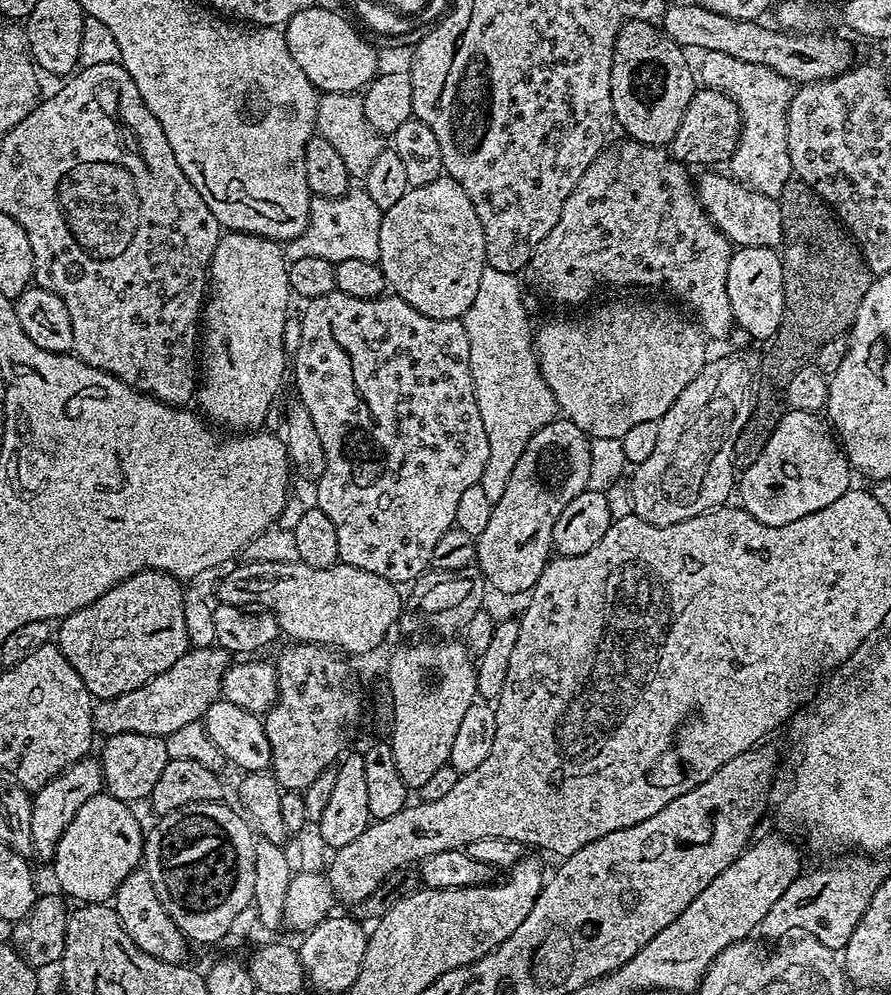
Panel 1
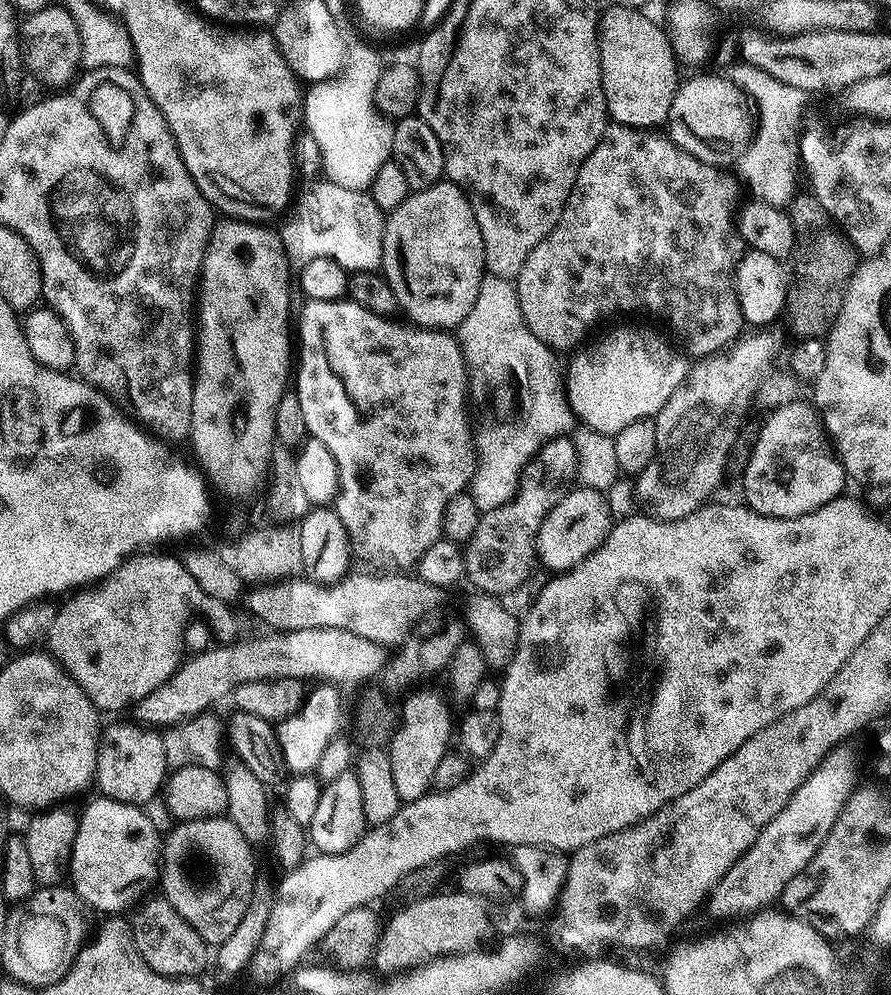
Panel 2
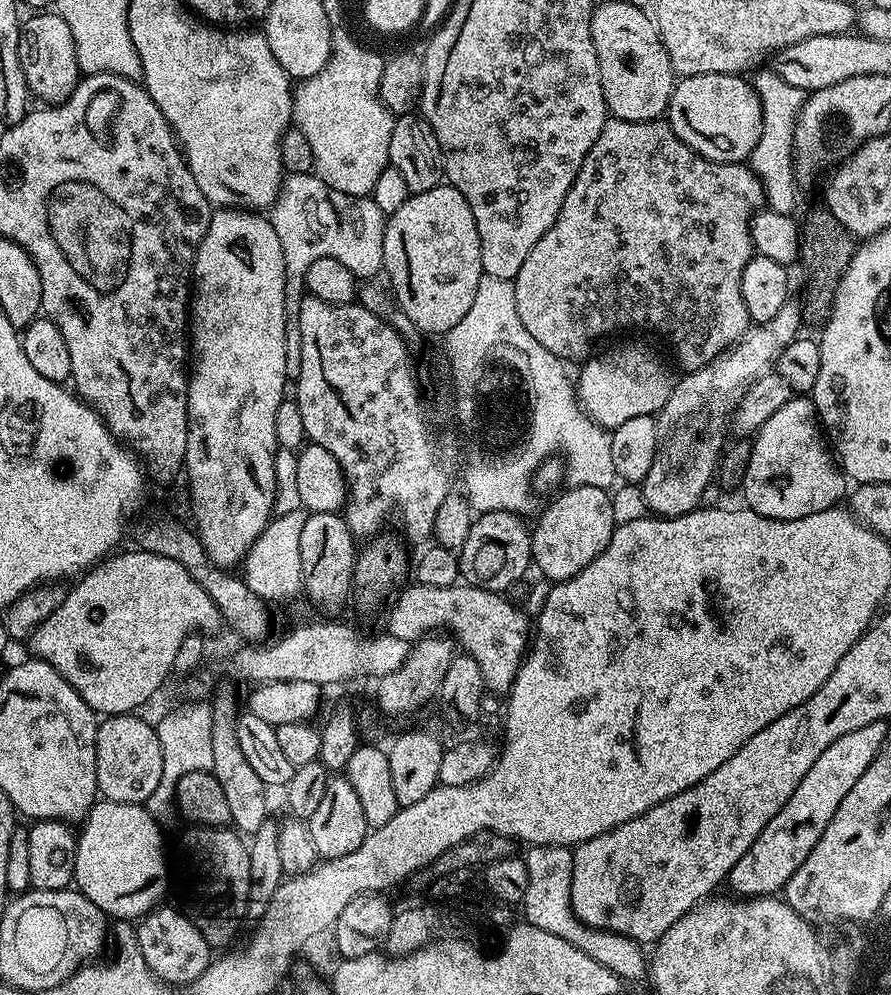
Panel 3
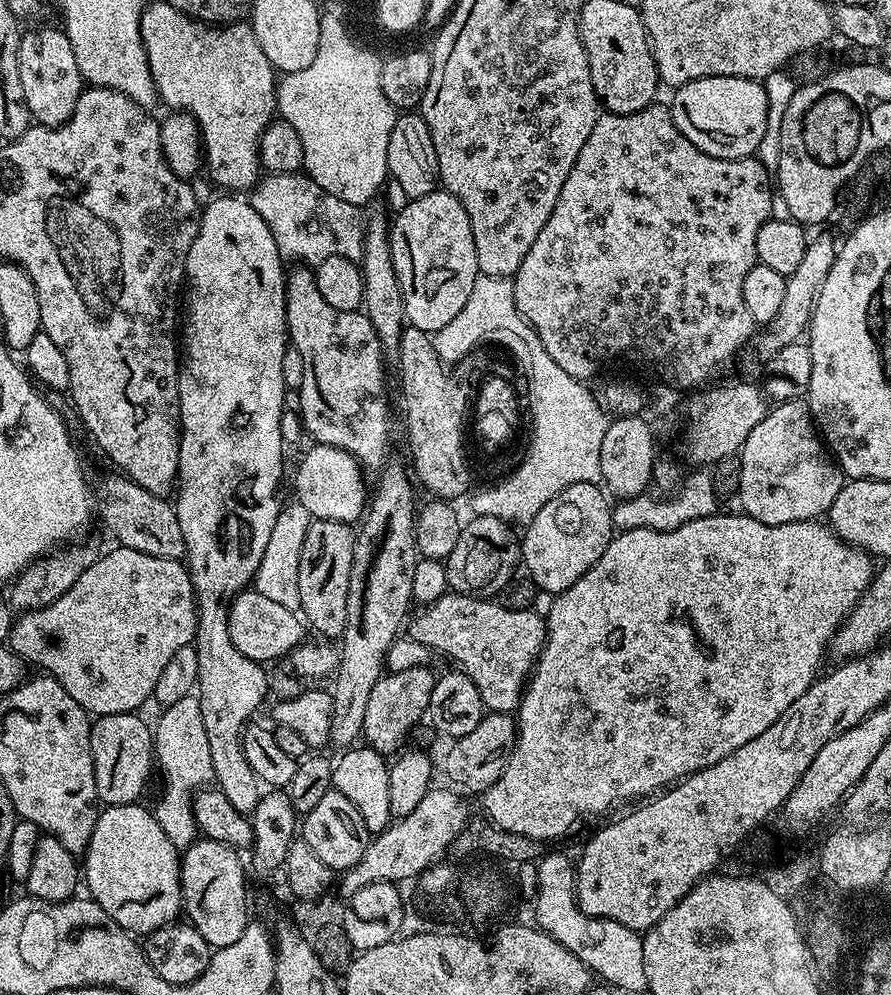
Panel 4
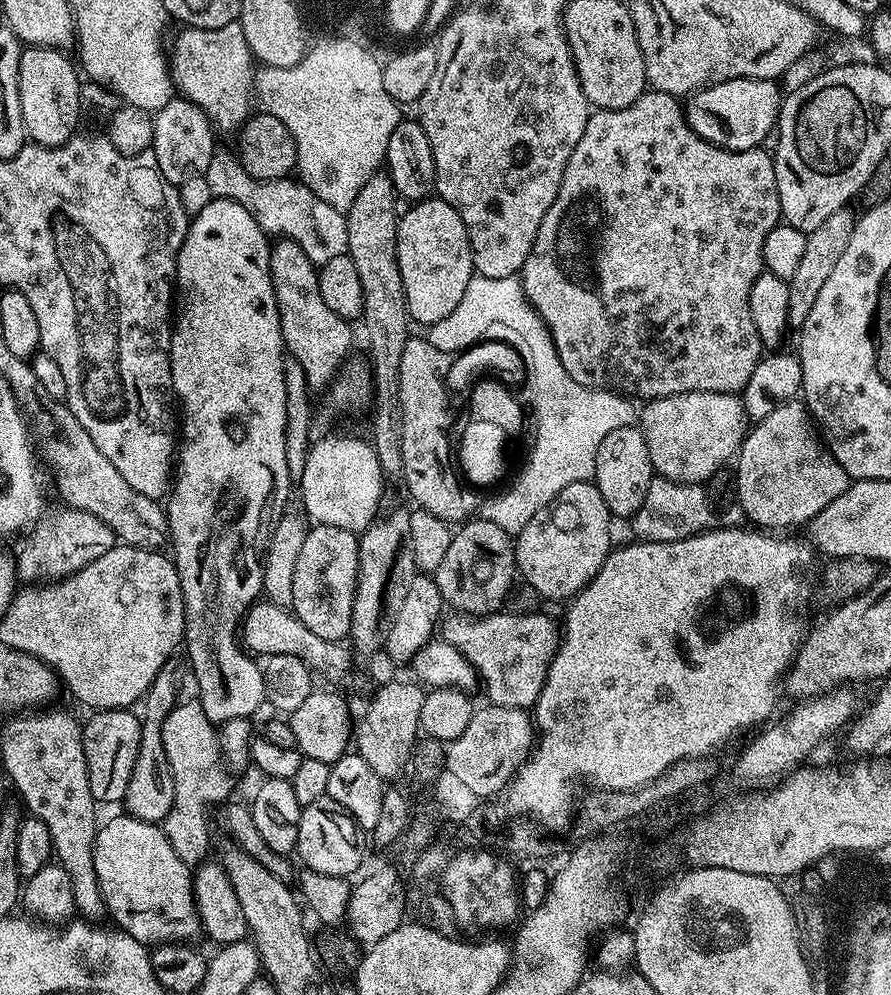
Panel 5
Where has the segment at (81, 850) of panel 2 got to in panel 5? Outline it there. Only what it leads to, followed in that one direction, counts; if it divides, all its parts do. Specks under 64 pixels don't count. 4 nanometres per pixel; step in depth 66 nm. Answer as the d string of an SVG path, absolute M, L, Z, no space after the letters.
M121 814L113 820L99 825L94 846L94 870L104 899L107 915L112 915L111 923L119 931L130 934L145 946L170 944L173 942L192 942L201 935L200 920L196 917L196 905L192 899L193 873L188 872L185 857L179 856L170 846L163 827L139 820L137 816Z

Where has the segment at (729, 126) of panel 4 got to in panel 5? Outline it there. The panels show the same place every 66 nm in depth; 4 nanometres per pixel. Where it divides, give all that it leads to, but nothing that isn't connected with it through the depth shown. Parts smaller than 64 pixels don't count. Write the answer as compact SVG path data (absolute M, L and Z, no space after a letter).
M728 79L693 93L684 104L689 126L703 139L720 148L741 152L763 145L780 117L782 94L779 85L764 79Z

